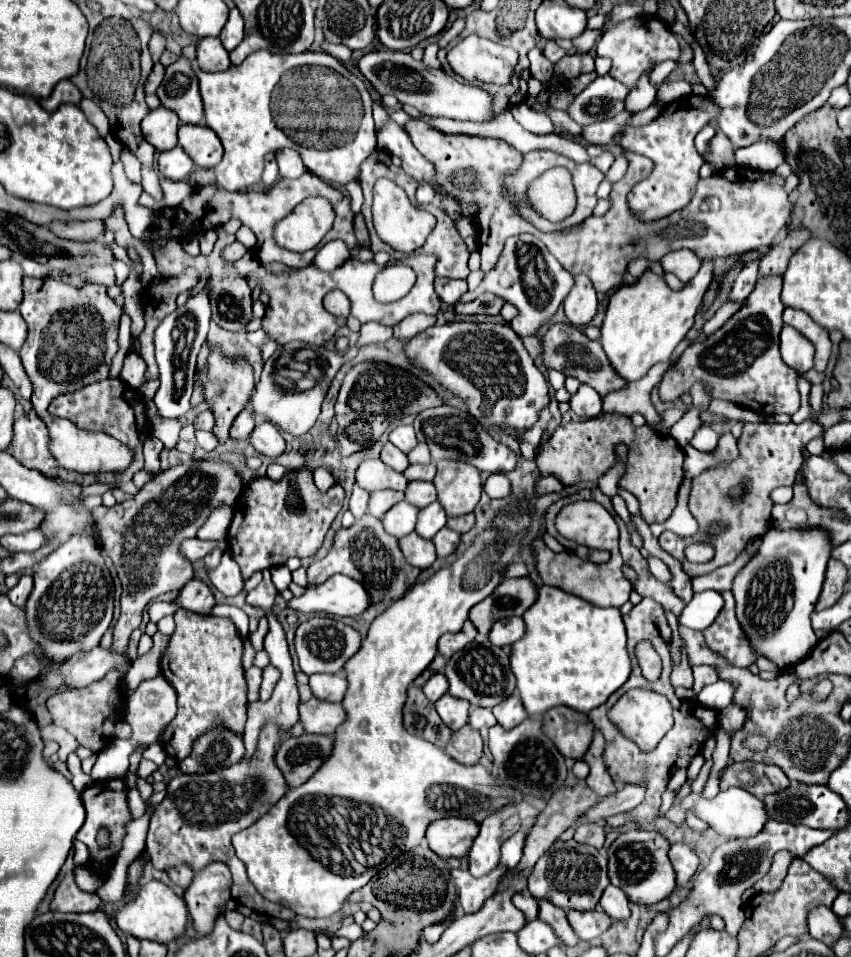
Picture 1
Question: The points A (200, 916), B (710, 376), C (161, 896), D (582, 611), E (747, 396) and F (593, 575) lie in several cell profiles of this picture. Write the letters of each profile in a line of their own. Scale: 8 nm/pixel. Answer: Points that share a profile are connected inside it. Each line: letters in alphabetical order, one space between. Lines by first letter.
A
B E
C
D
F

